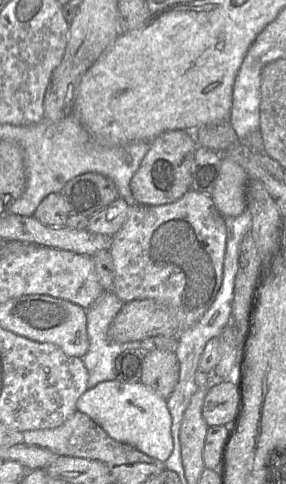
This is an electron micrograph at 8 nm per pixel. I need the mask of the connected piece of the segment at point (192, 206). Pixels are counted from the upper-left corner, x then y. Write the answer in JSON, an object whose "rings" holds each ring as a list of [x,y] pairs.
{"rings":[[[189,190],[179,200],[169,204],[132,203],[124,225],[112,236],[108,250],[114,265],[112,292],[123,303],[152,299],[165,305],[177,318],[180,331],[185,331],[205,314],[221,288],[226,240],[225,219],[215,207],[211,195]]]}

